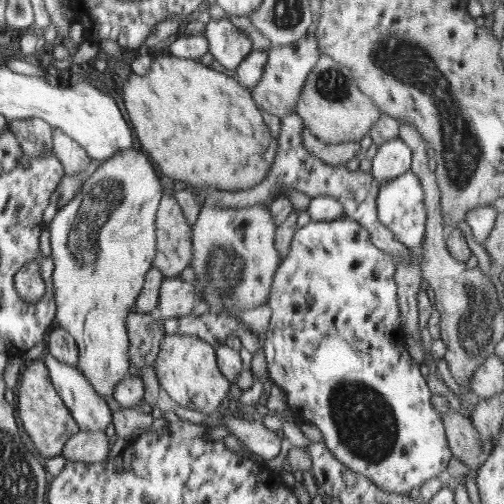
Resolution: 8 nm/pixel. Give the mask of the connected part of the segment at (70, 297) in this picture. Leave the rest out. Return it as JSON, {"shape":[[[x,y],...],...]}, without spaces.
{"shape":[[[121,150],[116,156],[110,157],[107,161],[102,162],[99,168],[84,182],[81,192],[72,197],[62,209],[57,210],[54,218],[49,224],[50,242],[52,246],[51,258],[55,260],[55,295],[58,303],[58,312],[56,313],[57,322],[64,330],[68,331],[70,336],[74,337],[75,343],[79,346],[78,365],[83,373],[87,375],[88,382],[98,391],[100,397],[115,396],[116,385],[120,384],[125,376],[129,374],[129,366],[131,363],[131,336],[127,328],[128,316],[132,311],[136,311],[136,301],[139,300],[140,292],[146,284],[146,276],[150,272],[154,254],[156,254],[156,210],[158,210],[158,202],[162,199],[162,188],[160,188],[160,180],[154,174],[152,164],[148,162],[148,158],[144,158],[142,152],[138,150]]]}

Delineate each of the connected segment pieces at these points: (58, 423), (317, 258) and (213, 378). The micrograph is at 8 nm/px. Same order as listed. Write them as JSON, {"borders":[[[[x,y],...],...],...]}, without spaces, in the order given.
{"borders":[[[[43,360],[26,363],[20,374],[20,389],[18,390],[18,402],[20,420],[28,436],[34,442],[34,446],[43,461],[60,456],[68,440],[80,432],[79,423],[76,422],[66,404],[62,404],[62,396],[55,389],[48,367]]],[[[340,218],[332,222],[314,222],[310,221],[307,225],[297,229],[297,232],[293,234],[292,244],[289,251],[289,254],[285,257],[285,260],[280,263],[280,268],[278,272],[275,273],[275,278],[272,283],[271,294],[268,298],[267,304],[272,308],[272,316],[270,319],[270,326],[268,330],[264,332],[264,339],[262,339],[262,347],[265,351],[265,356],[267,360],[267,366],[269,370],[269,376],[273,381],[273,384],[279,386],[286,395],[288,410],[291,413],[291,416],[296,422],[306,421],[312,422],[315,426],[318,427],[318,430],[322,432],[323,443],[330,450],[331,454],[346,468],[352,470],[352,472],[358,474],[358,476],[368,478],[380,491],[384,493],[395,493],[398,495],[410,494],[411,490],[418,488],[424,485],[428,480],[436,477],[443,477],[446,473],[448,463],[453,458],[451,454],[451,449],[449,448],[448,441],[446,438],[446,433],[444,430],[444,425],[442,418],[434,406],[432,406],[432,391],[429,389],[426,378],[420,373],[420,365],[415,363],[412,359],[412,356],[408,356],[408,351],[406,352],[405,343],[402,342],[405,338],[403,330],[401,329],[401,320],[400,320],[400,306],[397,298],[397,284],[395,281],[395,262],[391,260],[389,255],[384,254],[382,250],[379,250],[377,246],[372,244],[372,241],[369,238],[369,232],[358,222],[350,218]]],[[[166,334],[154,365],[159,388],[166,390],[180,407],[193,411],[212,413],[228,394],[228,378],[216,366],[214,348],[198,337],[182,334]]]]}

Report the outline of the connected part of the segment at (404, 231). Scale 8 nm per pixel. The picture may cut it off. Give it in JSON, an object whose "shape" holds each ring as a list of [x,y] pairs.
{"shape":[[[411,170],[379,184],[376,198],[376,210],[380,222],[389,228],[395,239],[408,249],[420,249],[426,234],[426,207],[424,206],[424,189],[420,179]]]}

